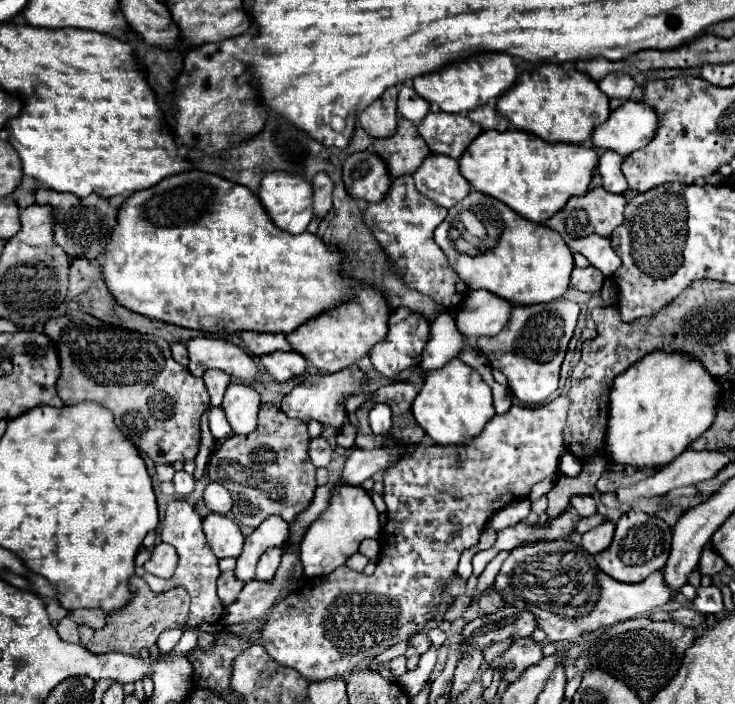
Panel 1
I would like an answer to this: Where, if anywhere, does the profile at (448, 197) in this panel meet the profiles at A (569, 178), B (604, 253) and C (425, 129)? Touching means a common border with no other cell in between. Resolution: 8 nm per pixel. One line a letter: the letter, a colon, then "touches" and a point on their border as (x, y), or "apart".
A: touches (463, 175)
B: apart
C: touches (445, 155)

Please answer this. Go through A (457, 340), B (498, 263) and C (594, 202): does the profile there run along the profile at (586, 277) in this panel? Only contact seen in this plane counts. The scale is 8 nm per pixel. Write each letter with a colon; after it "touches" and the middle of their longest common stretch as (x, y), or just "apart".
A: apart
B: touches (570, 276)
C: apart

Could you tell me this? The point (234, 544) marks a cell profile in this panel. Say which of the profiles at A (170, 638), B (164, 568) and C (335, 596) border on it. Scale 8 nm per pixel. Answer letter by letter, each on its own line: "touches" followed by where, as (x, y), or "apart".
A: apart
B: apart
C: apart

